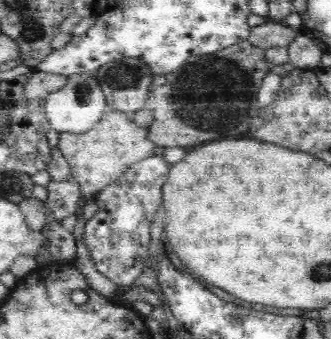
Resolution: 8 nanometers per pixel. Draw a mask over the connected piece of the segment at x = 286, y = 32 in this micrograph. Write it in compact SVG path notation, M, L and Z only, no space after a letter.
M268 21L263 25L251 28L248 40L255 47L288 47L300 31L284 23Z

